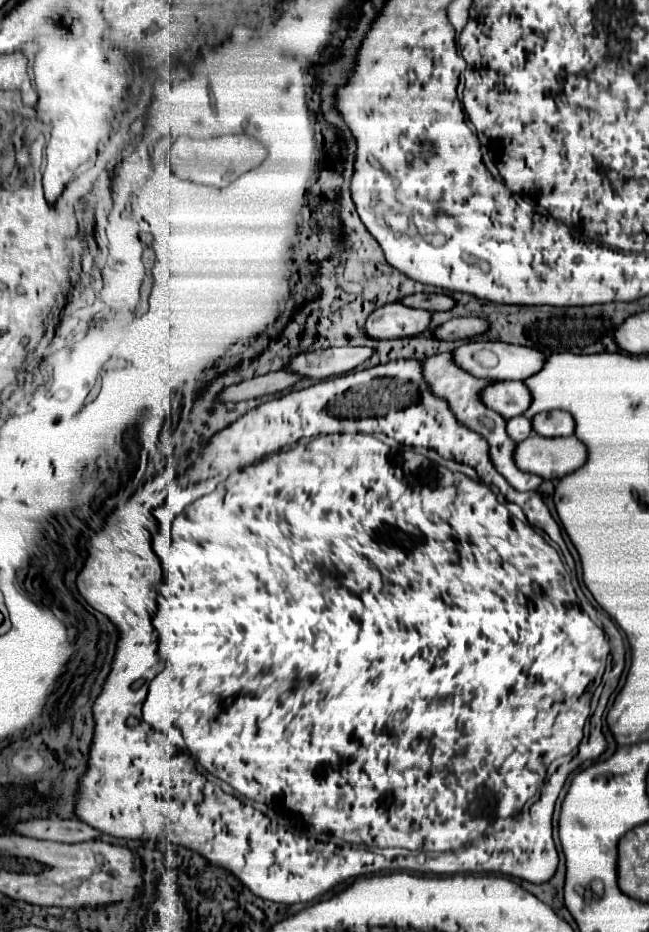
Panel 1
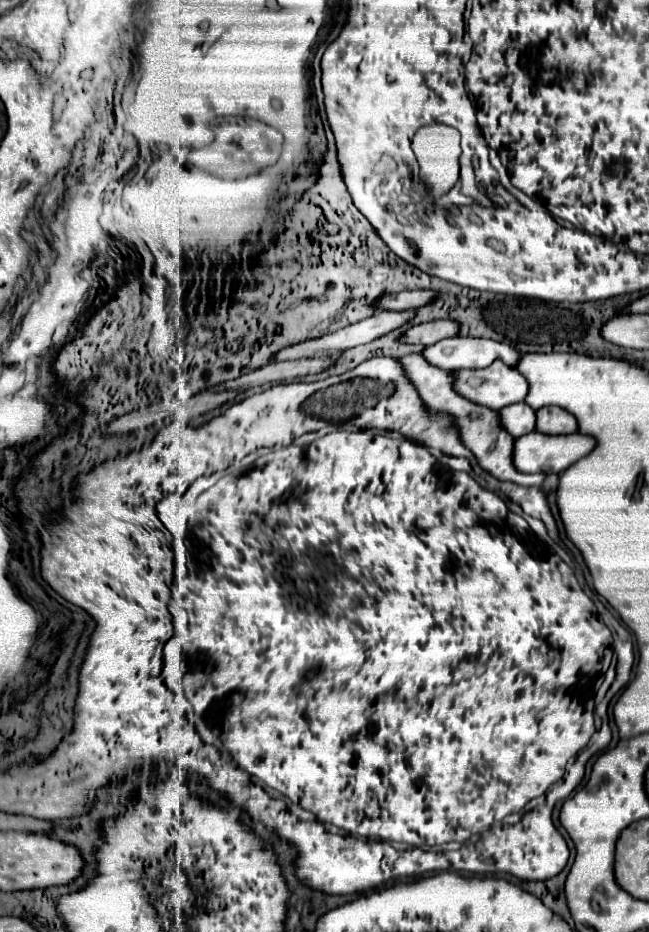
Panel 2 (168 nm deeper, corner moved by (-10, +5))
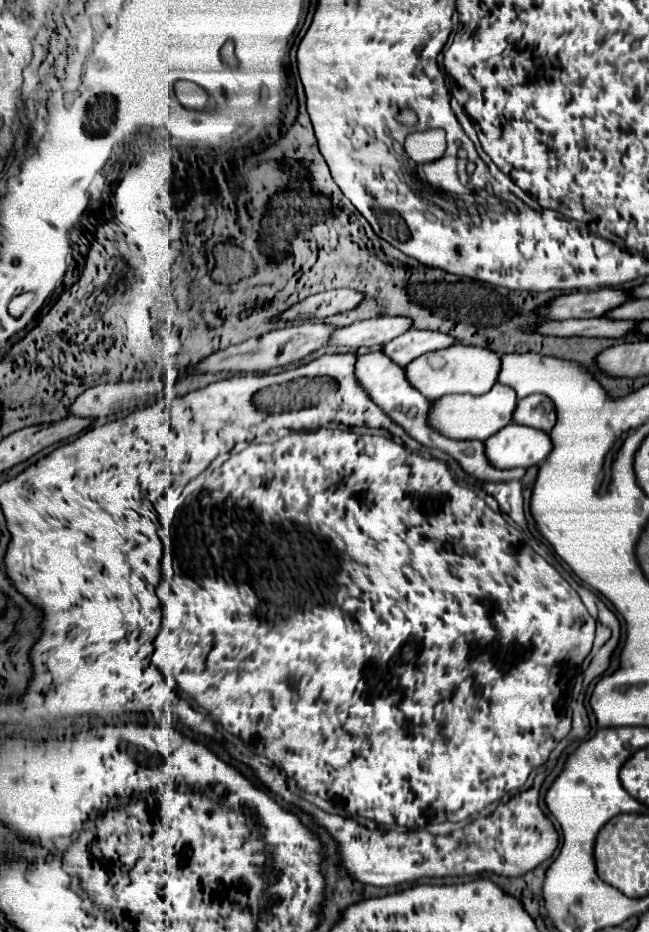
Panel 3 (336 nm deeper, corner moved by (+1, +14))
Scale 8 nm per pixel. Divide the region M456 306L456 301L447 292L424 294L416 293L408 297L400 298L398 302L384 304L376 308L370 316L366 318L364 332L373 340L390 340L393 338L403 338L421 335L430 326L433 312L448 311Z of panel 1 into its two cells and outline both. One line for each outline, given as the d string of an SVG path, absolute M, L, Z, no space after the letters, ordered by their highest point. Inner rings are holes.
M443 292L440 294L411 294L408 297L400 298L398 302L407 307L427 310L432 313L437 311L448 311L456 306L456 301L447 292Z
M400 302L384 304L366 318L364 332L373 340L390 340L421 335L430 326L432 312L404 306Z

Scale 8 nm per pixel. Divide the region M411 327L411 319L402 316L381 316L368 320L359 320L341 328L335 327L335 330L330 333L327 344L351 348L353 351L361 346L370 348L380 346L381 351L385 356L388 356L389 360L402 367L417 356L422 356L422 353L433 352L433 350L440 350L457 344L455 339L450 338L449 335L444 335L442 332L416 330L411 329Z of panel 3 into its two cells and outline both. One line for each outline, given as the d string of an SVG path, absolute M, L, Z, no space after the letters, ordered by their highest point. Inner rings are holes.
M381 316L355 321L350 325L335 327L330 333L328 343L355 351L361 346L384 346L396 336L409 332L411 319L402 316Z
M410 329L381 346L382 352L393 363L404 367L422 353L455 346L456 340L442 332Z

